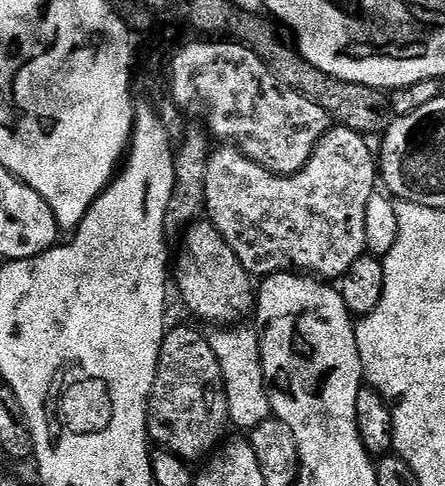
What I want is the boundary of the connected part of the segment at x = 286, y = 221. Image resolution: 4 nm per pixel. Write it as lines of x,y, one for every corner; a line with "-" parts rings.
339,127
329,128
327,135
318,143
314,155
310,155
306,167
302,167
302,171
298,171
289,177
266,171
266,167
254,163
254,159
250,159
235,147
220,147
224,149
216,147
211,150
205,181
204,207
206,217
207,220
212,222
214,227
218,227
222,239
226,239
226,243
230,243
230,251
234,251
234,255
238,255
238,263
242,263
242,267
246,267
249,277
263,279
275,273
299,271
305,275
315,275
320,279
339,279
342,275
346,275
346,271
350,271
350,267
354,264
354,259
365,256
366,203
370,203
373,193
377,192
378,189
378,161
374,156
373,146
371,149
364,141
367,140
361,134
349,129
341,129

